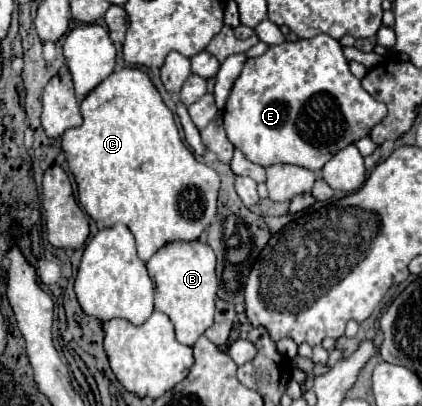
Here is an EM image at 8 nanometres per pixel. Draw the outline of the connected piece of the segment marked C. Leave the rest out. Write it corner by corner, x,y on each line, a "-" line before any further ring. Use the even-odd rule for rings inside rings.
138,67
114,71
82,99
80,111
84,123
62,133
62,151
66,153
68,167
78,185
80,207
94,221
106,227
112,227
114,223
128,225
142,261
148,261
168,241
198,239
206,225
210,225
216,217
220,177
212,167
200,163
186,147
174,123
172,111
164,105
150,77

